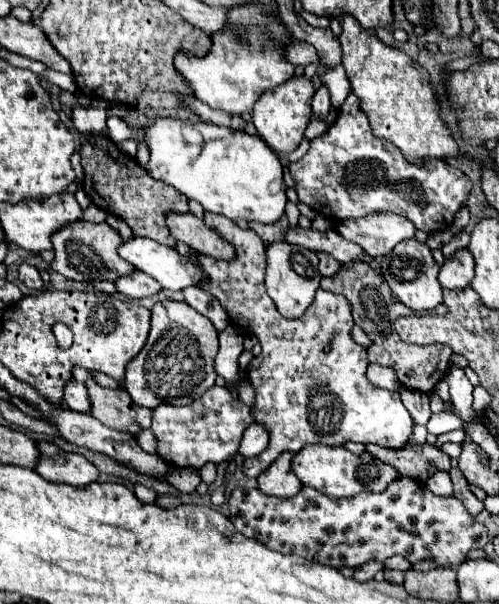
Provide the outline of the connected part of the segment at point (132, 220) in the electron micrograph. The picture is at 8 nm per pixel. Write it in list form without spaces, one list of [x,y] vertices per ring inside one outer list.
[[[84,135],[80,157],[86,173],[82,181],[82,189],[86,191],[86,195],[92,199],[96,207],[124,219],[132,229],[132,233],[138,237],[150,237],[168,247],[176,245],[176,239],[170,235],[164,223],[164,213],[188,211],[188,199],[182,193],[178,193],[176,189],[170,189],[168,185],[162,185],[162,181],[154,181],[146,173],[146,169],[142,169],[134,159],[120,153],[114,141],[108,141],[100,135]]]

